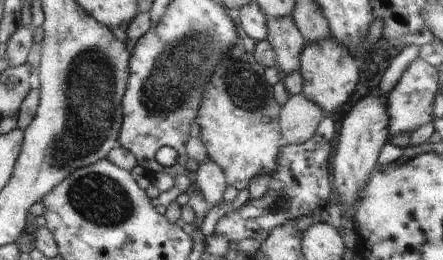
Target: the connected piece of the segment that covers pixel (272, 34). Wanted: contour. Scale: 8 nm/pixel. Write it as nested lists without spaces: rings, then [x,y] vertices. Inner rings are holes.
[[[293,16],[284,18],[268,17],[268,40],[276,51],[277,61],[281,70],[285,73],[301,70],[301,56],[304,48],[307,48],[307,40]]]

